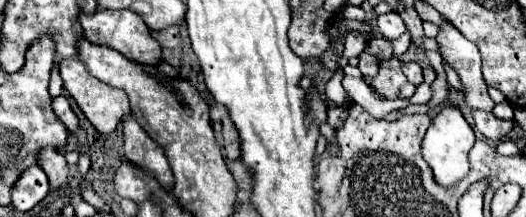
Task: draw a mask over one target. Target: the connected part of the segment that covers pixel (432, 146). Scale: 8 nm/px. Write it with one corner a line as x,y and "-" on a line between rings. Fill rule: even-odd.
445,107
429,125
427,135
423,139
423,147
421,153
425,157
425,161
429,163
429,167
433,169
435,181
441,187
455,187
463,177
469,175
469,151
475,143
475,133
471,129
471,125
465,121
465,117
461,115
461,111
457,107

